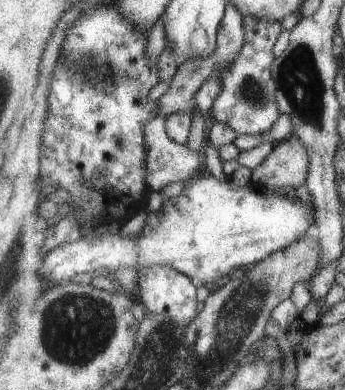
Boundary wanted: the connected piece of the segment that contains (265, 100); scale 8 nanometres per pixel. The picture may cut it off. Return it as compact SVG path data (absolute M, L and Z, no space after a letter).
M244 16L245 46L235 56L231 68L214 70L214 75L221 80L223 90L217 96L211 113L219 124L233 128L239 136L241 134L254 134L256 137L271 130L271 126L281 116L280 108L275 102L277 82L272 74L272 65L276 59L273 56L273 46L284 28L282 22L269 22L267 19L259 20L257 16Z

